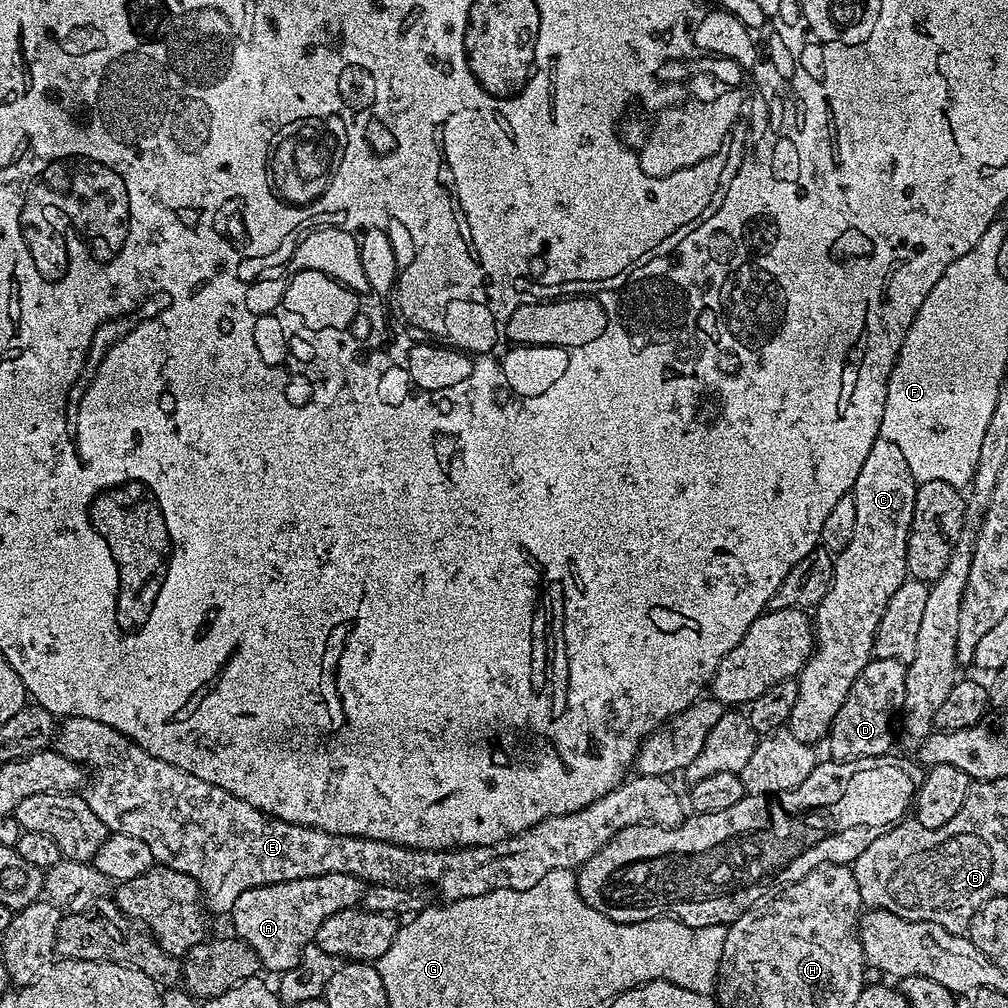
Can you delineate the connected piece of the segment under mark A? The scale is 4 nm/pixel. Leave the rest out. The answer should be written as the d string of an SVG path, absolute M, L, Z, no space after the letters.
M322 874L314 878L298 878L290 882L278 882L270 886L258 886L254 890L245 890L238 894L238 902L234 902L230 913L232 919L231 931L254 954L258 954L261 965L269 968L273 974L279 974L290 970L290 966L298 966L298 958L307 950L308 945L313 943L318 934L318 926L330 918L330 914L338 914L347 908L355 908L363 901L365 883L354 874Z

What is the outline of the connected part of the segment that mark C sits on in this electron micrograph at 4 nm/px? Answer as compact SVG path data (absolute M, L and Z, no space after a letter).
M876 440L850 493L858 513L854 535L850 537L850 546L835 557L830 590L826 590L826 598L814 609L812 657L804 663L796 680L798 699L794 710L790 710L786 728L800 742L816 746L827 737L838 710L842 710L842 702L846 702L846 694L850 694L850 686L854 686L854 678L874 659L874 634L882 614L886 614L886 602L909 579L906 550L917 487L898 446Z

